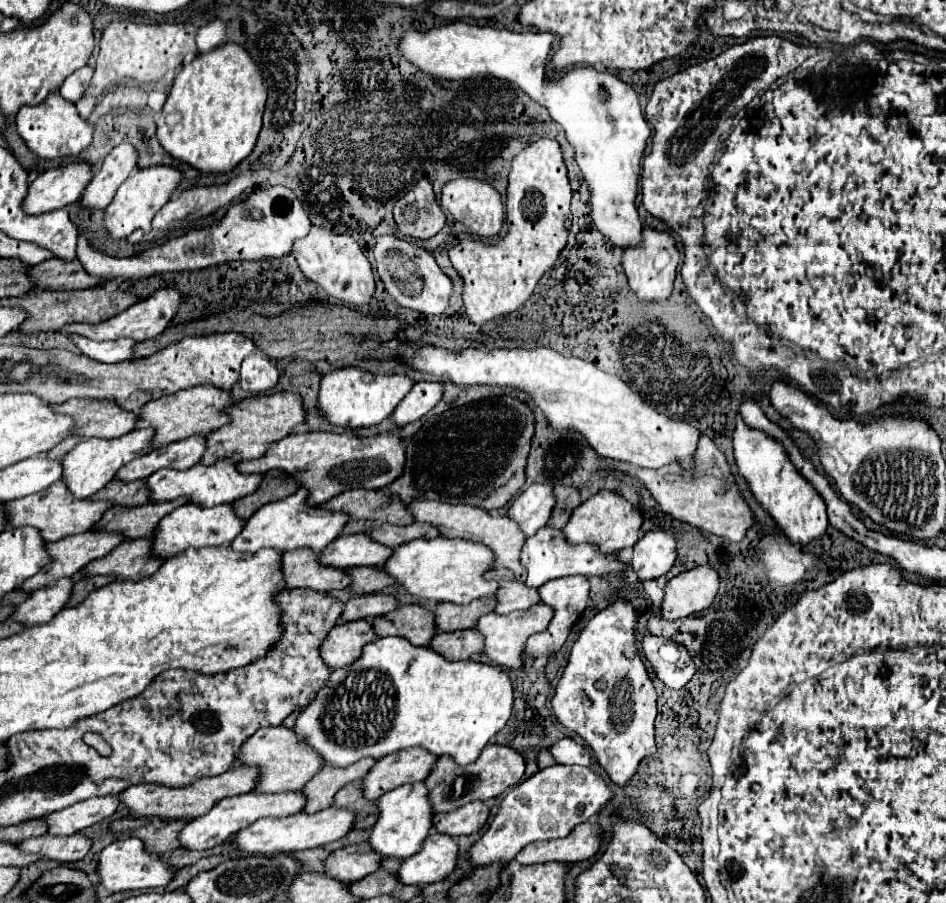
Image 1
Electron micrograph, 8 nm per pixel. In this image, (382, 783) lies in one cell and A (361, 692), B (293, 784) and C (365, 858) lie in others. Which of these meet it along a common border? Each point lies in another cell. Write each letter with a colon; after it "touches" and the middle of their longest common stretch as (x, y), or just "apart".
A: touches (408, 748)
B: apart
C: apart

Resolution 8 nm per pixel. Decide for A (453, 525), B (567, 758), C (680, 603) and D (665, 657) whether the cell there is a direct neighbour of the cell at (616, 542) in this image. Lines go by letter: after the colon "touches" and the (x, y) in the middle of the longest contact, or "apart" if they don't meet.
A: apart
B: apart
C: apart
D: apart

